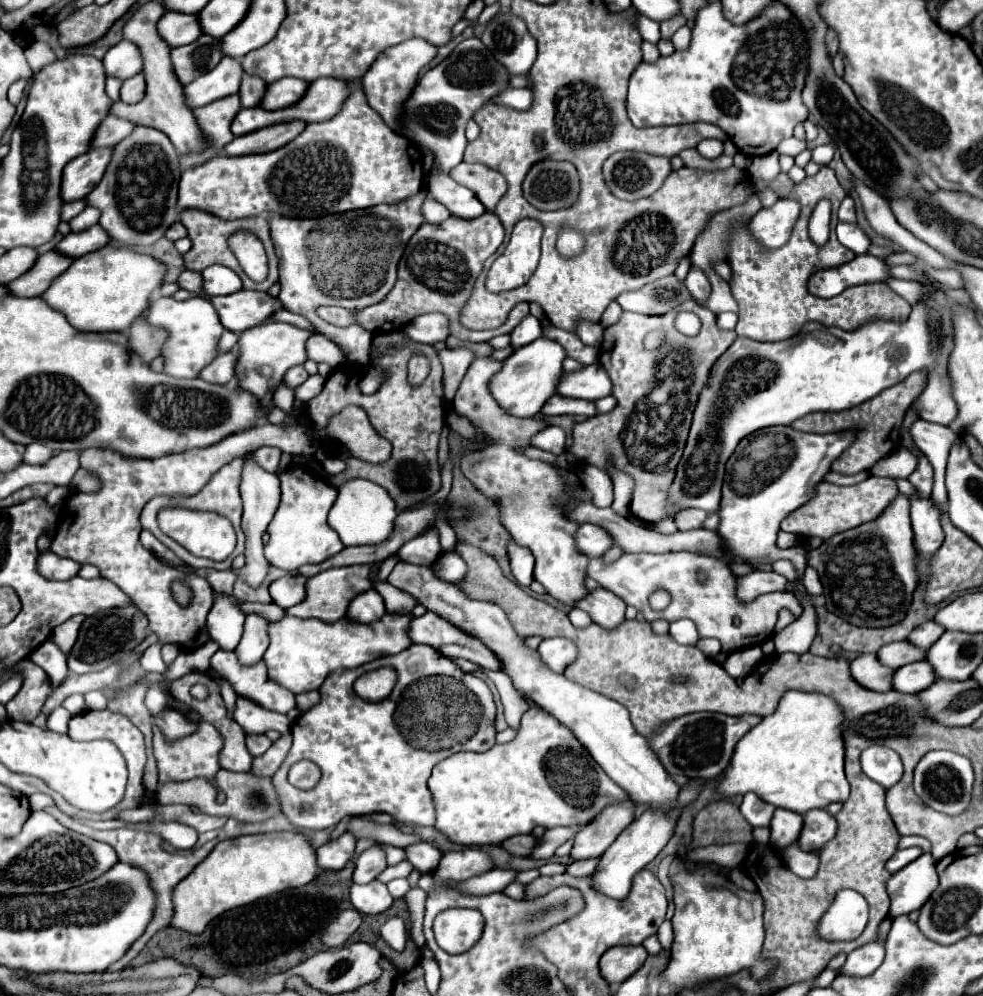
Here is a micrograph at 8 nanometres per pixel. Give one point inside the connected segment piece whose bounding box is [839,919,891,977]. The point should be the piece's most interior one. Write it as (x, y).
(863, 961)

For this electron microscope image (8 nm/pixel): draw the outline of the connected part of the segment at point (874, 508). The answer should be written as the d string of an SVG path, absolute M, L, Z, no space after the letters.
M869 477L869 479L865 479L857 485L851 485L851 487L839 487L839 485L823 481L817 487L817 495L809 503L805 503L797 511L793 511L787 519L783 519L781 531L805 535L805 537L829 539L835 533L853 529L853 527L857 527L861 523L867 523L867 521L875 521L893 503L893 499L897 495L899 495L899 491L897 491L895 479Z

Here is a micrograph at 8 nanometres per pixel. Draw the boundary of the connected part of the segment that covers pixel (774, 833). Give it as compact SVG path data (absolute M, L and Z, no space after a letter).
M775 809L775 815L771 819L771 845L779 851L791 845L799 839L799 833L803 829L803 817L795 811L787 809Z

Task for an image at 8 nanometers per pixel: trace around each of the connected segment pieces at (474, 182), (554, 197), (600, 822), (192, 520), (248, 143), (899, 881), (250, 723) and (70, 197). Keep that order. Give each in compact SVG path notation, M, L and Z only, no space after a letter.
M459 163L457 167L451 169L451 177L459 185L471 189L477 195L477 199L487 207L487 211L493 211L501 195L507 191L507 181L503 179L503 175L485 165Z
M537 161L525 181L525 199L539 211L571 207L579 195L579 175L569 161Z
M623 799L623 803L605 807L591 823L587 823L587 827L575 835L571 857L575 861L601 857L619 837L619 833L635 819L635 809L637 805L633 799Z
M165 507L159 513L159 527L165 535L179 541L187 551L191 551L197 557L223 561L235 549L235 531L231 527L231 521L219 513L205 513L205 511L201 513L201 511L189 511L183 507Z
M285 121L285 123L275 123L265 129L235 137L227 147L223 149L225 155L249 155L249 153L265 153L265 151L275 151L295 139L307 123L303 121Z
M923 853L919 859L891 875L887 883L887 893L891 899L891 917L919 911L919 907L923 907L935 887L939 887L935 859L929 853Z
M239 695L235 701L233 717L245 729L247 735L269 730L288 733L293 723L287 715L277 711L267 711L265 707L259 707L259 703L251 703L251 699L239 699Z
M97 147L65 165L61 183L65 203L87 197L99 185L99 179L111 161L111 151L113 147Z

